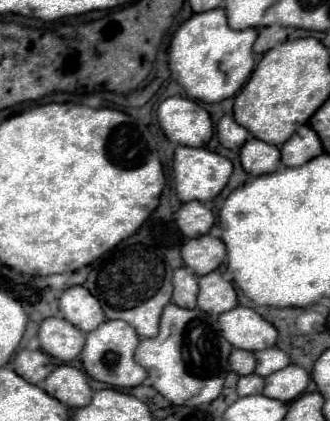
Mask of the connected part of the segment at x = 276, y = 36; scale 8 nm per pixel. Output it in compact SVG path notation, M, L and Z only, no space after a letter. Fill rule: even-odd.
M277 25L265 27L265 29L259 31L259 37L257 37L255 45L253 45L253 51L255 51L255 53L265 53L265 51L269 51L273 45L283 43L285 39L287 39L287 29L285 29L285 27L277 27Z

